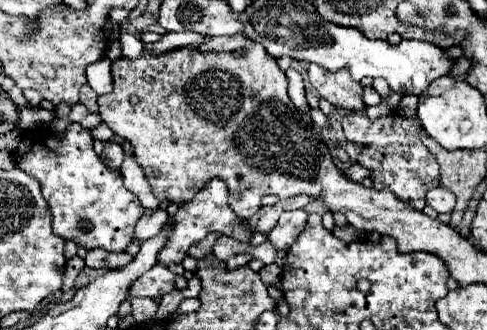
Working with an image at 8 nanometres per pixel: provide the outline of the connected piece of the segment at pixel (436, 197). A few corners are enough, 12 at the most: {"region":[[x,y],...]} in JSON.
{"region":[[441,188],[429,190],[425,200],[437,212],[451,212],[453,192]]}

